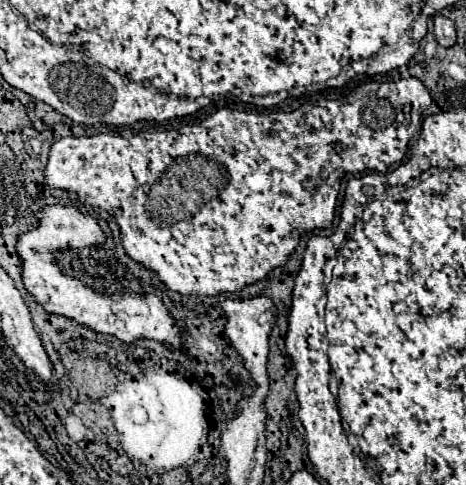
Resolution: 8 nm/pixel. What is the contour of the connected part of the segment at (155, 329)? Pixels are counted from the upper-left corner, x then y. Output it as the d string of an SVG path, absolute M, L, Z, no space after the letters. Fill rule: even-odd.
M51 205L45 207L39 215L39 225L31 231L23 233L17 241L17 253L23 259L23 283L29 293L37 299L39 305L47 309L47 313L69 317L93 331L109 333L125 343L131 343L139 337L163 341L173 349L181 349L181 333L175 321L169 317L165 305L157 295L109 295L101 297L93 289L87 289L79 279L67 277L61 269L53 263L57 251L63 249L81 249L81 247L97 247L105 243L105 233L97 225L97 221L89 213L81 213L75 207L61 207ZM119 299L135 299L133 301L119 301Z

